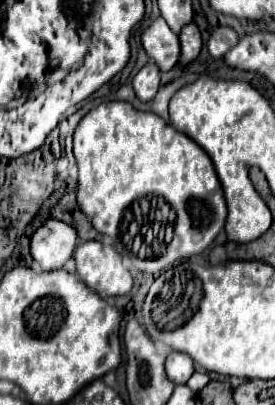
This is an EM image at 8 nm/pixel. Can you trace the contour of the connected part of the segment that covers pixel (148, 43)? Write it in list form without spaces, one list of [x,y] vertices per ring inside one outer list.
[[[157,18],[143,32],[143,48],[151,60],[155,60],[161,72],[169,72],[179,62],[179,36],[167,26],[163,18]]]

